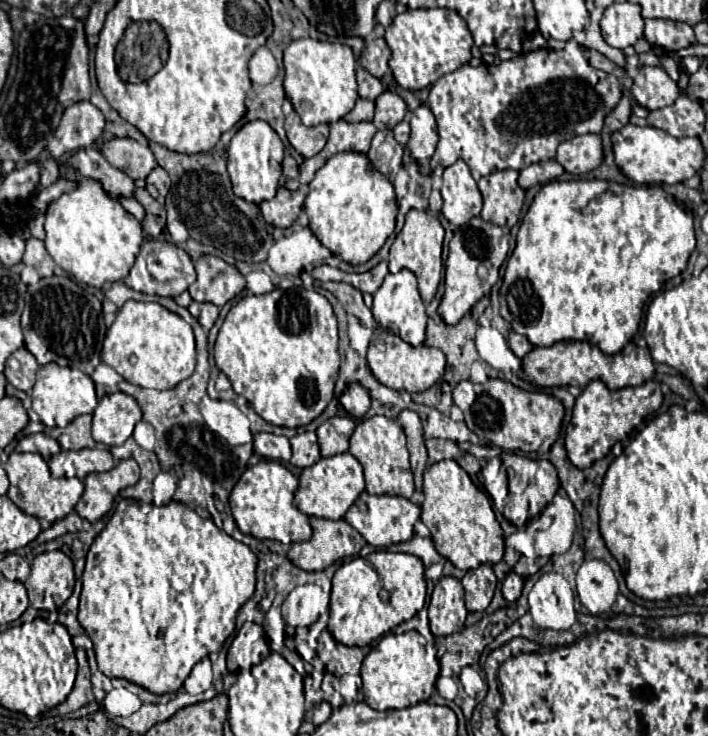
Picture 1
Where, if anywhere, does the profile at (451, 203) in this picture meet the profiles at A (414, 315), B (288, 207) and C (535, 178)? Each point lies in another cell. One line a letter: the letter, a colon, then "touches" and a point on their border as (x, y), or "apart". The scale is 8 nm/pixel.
A: apart
B: apart
C: apart

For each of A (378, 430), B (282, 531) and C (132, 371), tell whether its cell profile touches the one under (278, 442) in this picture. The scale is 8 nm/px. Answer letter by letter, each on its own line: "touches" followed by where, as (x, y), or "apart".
A: apart
B: touches (270, 459)
C: apart

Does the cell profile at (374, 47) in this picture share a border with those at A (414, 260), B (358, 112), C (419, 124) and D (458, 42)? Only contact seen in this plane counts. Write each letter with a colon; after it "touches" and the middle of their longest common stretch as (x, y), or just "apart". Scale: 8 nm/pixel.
A: apart
B: apart
C: apart
D: touches (389, 49)

